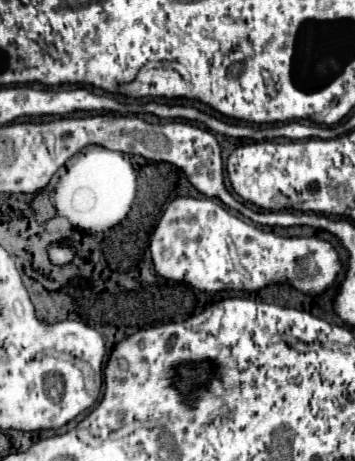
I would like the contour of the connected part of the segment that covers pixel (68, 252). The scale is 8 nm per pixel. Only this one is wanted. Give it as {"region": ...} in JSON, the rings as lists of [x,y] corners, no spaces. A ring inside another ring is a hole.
{"region":[[[66,242],[66,246],[52,244],[52,246],[50,246],[50,250],[48,250],[48,254],[50,254],[50,260],[52,260],[54,264],[66,264],[66,262],[70,262],[70,260],[72,260],[74,250],[72,250],[72,246],[70,246],[68,242]]]}

